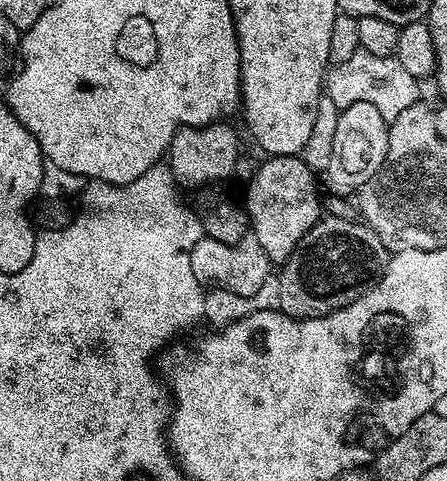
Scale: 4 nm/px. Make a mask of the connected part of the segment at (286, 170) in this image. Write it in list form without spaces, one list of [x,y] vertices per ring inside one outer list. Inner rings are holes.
[[[273,155],[264,158],[258,164],[255,175],[246,184],[247,203],[245,210],[249,220],[250,234],[254,235],[257,245],[265,249],[272,265],[281,265],[297,249],[301,237],[313,229],[313,225],[321,218],[321,199],[319,203],[319,187],[315,184],[316,172],[299,155]]]

